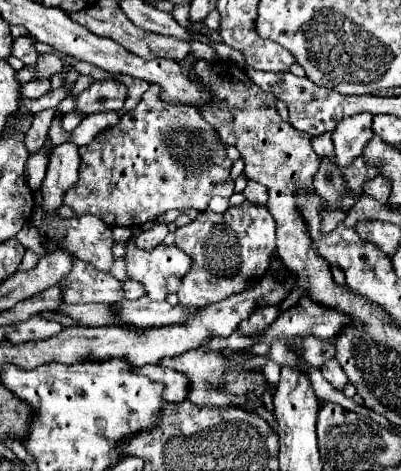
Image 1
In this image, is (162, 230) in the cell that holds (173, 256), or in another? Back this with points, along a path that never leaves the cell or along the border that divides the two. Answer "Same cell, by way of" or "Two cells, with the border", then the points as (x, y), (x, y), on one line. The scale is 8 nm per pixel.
Two cells, with the border (131, 241), (138, 248), (146, 250), (155, 248), (158, 244), (162, 243)

